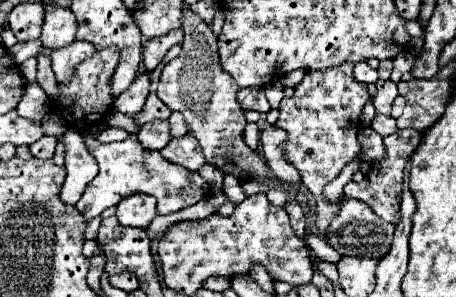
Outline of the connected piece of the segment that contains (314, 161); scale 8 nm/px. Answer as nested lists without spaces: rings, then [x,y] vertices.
[[[341,64],[325,70],[309,70],[303,82],[295,88],[293,98],[283,98],[279,108],[277,126],[289,134],[285,144],[285,158],[299,170],[303,184],[309,188],[317,202],[317,230],[327,238],[331,220],[339,214],[339,204],[343,198],[327,200],[323,196],[323,188],[339,176],[343,166],[361,152],[361,144],[357,140],[359,118],[363,106],[369,100],[367,86],[353,78],[353,66]]]

